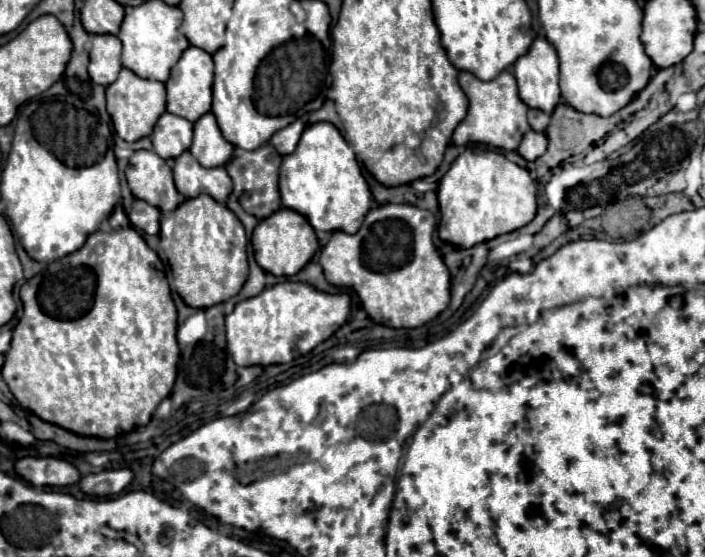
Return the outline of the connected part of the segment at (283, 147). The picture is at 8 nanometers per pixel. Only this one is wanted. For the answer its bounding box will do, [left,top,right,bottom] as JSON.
[271,120,305,156]

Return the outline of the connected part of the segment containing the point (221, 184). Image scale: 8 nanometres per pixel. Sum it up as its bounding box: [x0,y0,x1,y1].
[173,152,233,204]

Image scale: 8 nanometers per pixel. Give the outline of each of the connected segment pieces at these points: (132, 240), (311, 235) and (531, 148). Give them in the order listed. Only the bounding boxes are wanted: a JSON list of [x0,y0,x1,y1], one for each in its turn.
[[3,220,179,438],[251,208,319,276],[517,130,547,162]]

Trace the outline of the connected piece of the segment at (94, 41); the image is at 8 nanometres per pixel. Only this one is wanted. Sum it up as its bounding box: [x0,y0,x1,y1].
[89,34,121,86]

